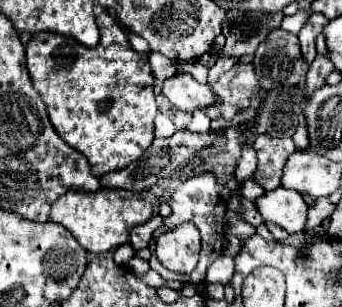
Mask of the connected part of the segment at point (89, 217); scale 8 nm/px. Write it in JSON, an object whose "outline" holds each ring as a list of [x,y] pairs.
{"outline":[[[97,190],[97,192],[67,192],[51,208],[51,222],[65,226],[73,238],[93,254],[107,250],[117,250],[121,244],[129,242],[129,232],[137,224],[153,218],[159,212],[159,200],[153,192],[129,192],[129,190]]]}

